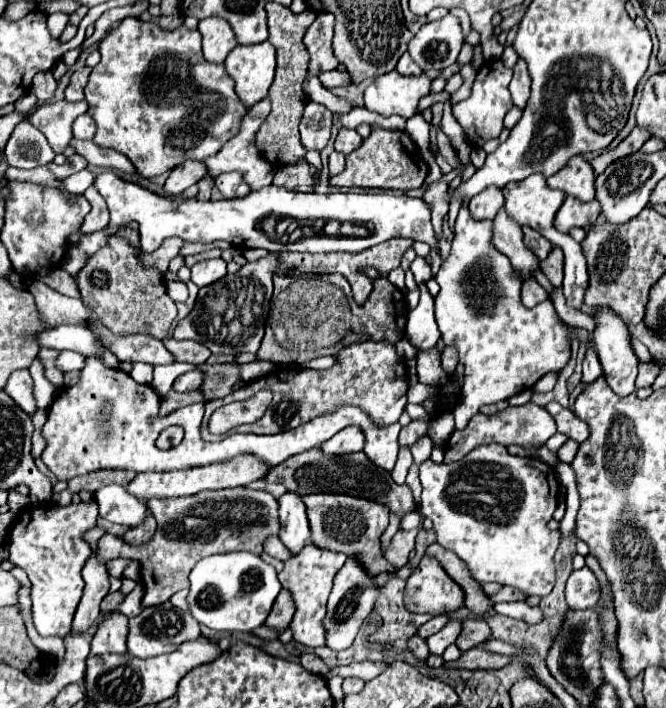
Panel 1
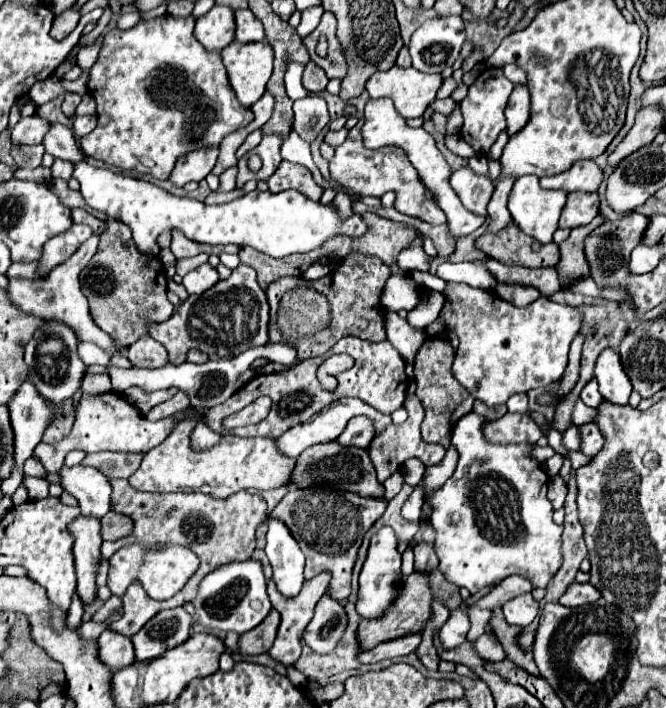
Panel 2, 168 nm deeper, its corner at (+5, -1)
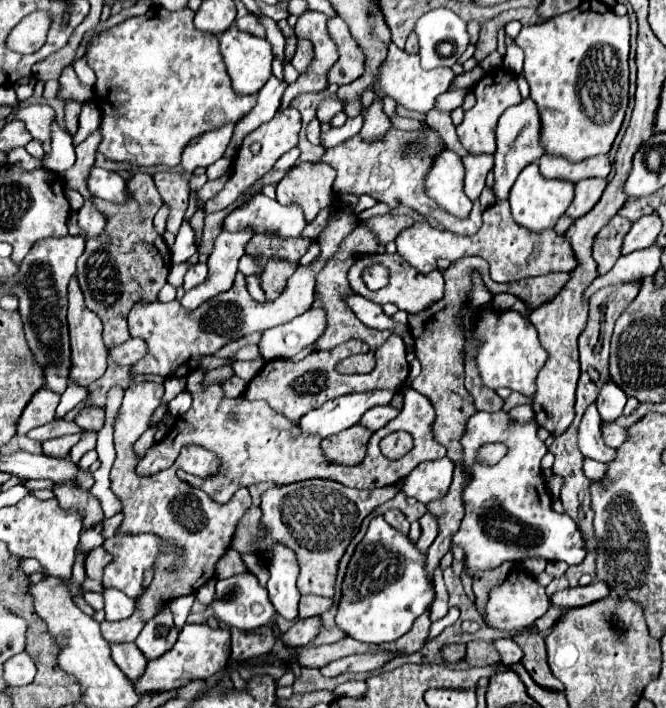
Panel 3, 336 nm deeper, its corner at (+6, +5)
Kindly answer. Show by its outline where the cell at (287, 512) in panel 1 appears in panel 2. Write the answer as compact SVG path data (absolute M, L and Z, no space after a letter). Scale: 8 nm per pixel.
M269 518L269 530L267 530L267 546L265 554L273 568L273 580L281 594L295 596L301 590L303 584L303 552L297 546L297 540L293 534L289 534L289 528L275 518Z

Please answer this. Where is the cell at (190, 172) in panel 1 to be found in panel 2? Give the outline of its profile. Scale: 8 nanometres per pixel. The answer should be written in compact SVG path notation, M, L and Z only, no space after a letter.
M203 148L189 152L177 160L173 174L169 174L169 182L175 186L185 186L187 182L201 182L215 166L219 150L217 148Z

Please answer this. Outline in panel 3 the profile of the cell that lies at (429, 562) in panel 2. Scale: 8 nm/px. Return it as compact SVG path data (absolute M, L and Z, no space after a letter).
M426 512L426 514L420 518L420 524L422 524L422 536L420 536L420 540L416 542L416 546L418 546L420 552L426 552L428 546L430 546L430 544L434 542L434 538L438 536L438 522L436 522L436 518L434 518L430 512Z

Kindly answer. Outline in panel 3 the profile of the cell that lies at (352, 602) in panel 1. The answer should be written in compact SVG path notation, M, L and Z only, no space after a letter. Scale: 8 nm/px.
M314 616L314 618L306 618L306 620L296 620L294 626L284 632L280 636L280 640L284 642L284 646L292 646L292 648L298 648L298 646L308 646L316 634L320 630L320 616Z

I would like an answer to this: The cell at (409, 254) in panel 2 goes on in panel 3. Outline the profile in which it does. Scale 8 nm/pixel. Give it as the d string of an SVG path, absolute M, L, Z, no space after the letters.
M506 200L492 204L484 210L484 224L474 236L460 236L448 230L430 226L428 222L414 222L410 228L396 238L398 254L406 258L418 272L432 272L438 268L438 260L446 258L456 262L464 256L480 256L490 264L490 278L494 282L516 282L522 278L532 278L548 272L572 272L578 264L568 240L556 234L554 228L544 232L528 232L528 228L516 224L510 214Z

